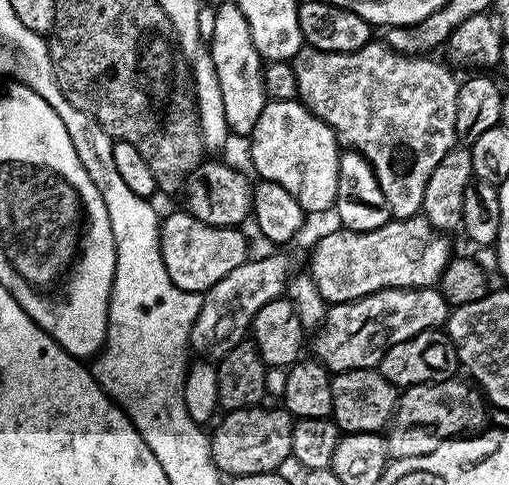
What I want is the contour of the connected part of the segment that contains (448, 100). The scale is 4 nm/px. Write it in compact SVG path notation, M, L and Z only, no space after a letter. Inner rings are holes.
M373 41L366 44L362 49L358 49L354 53L346 53L345 51L319 51L310 46L303 46L297 55L290 61L294 69L294 77L298 77L298 99L303 103L312 114L318 116L325 125L336 134L336 142L341 148L356 151L362 157L366 157L366 161L374 169L374 173L378 177L378 185L382 185L382 193L386 193L386 201L388 207L392 211L394 219L409 219L411 215L421 214L422 197L426 193L426 181L430 181L430 173L434 173L438 161L442 161L442 157L446 157L446 153L457 146L456 137L456 118L458 117L458 93L460 92L460 83L455 79L446 68L434 60L428 59L432 57L417 57L415 54L404 54L392 50L384 41ZM332 63L376 63L376 79L370 72L364 71L356 79L356 88L348 91L344 95L344 71L340 67L335 67Z

